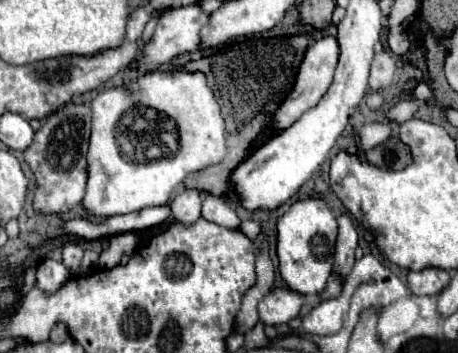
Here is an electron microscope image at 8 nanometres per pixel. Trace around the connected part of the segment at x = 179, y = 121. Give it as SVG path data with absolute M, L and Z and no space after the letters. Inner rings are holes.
M146 72L118 86L104 88L92 98L92 136L88 148L88 184L82 200L84 208L94 216L110 218L118 214L138 212L148 206L164 206L182 180L202 168L218 164L226 154L224 118L220 104L206 82L204 72ZM142 140L152 140L162 148L162 158L146 160L142 156Z

